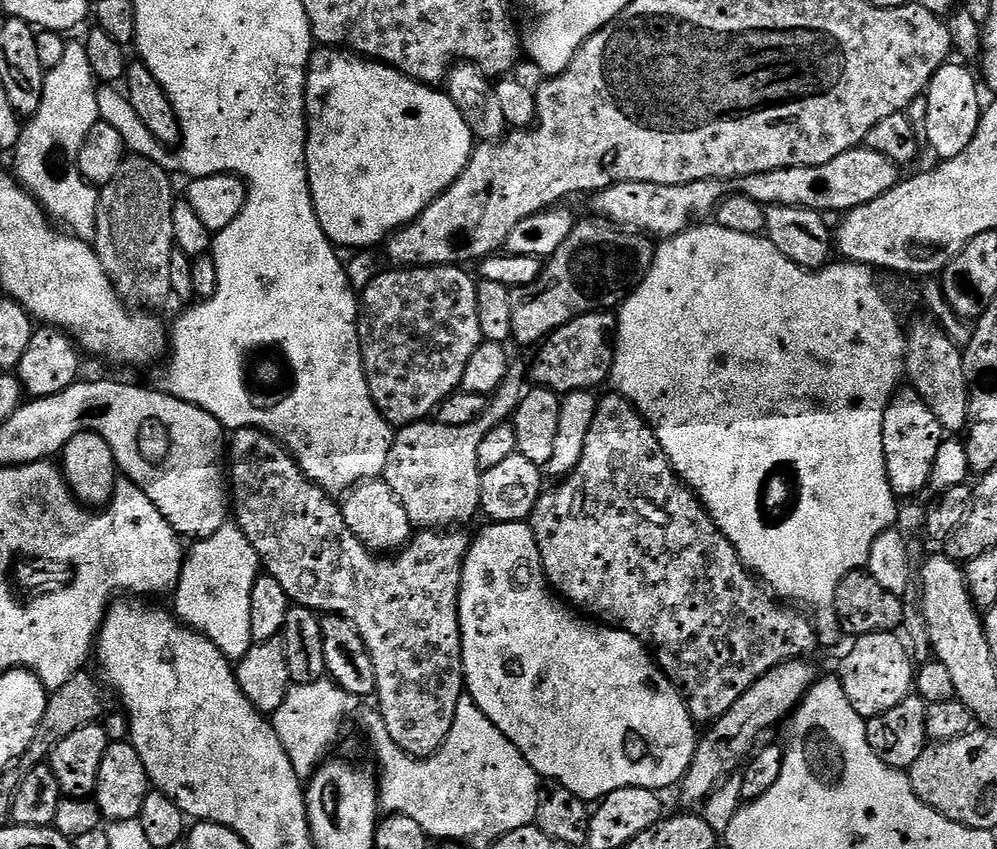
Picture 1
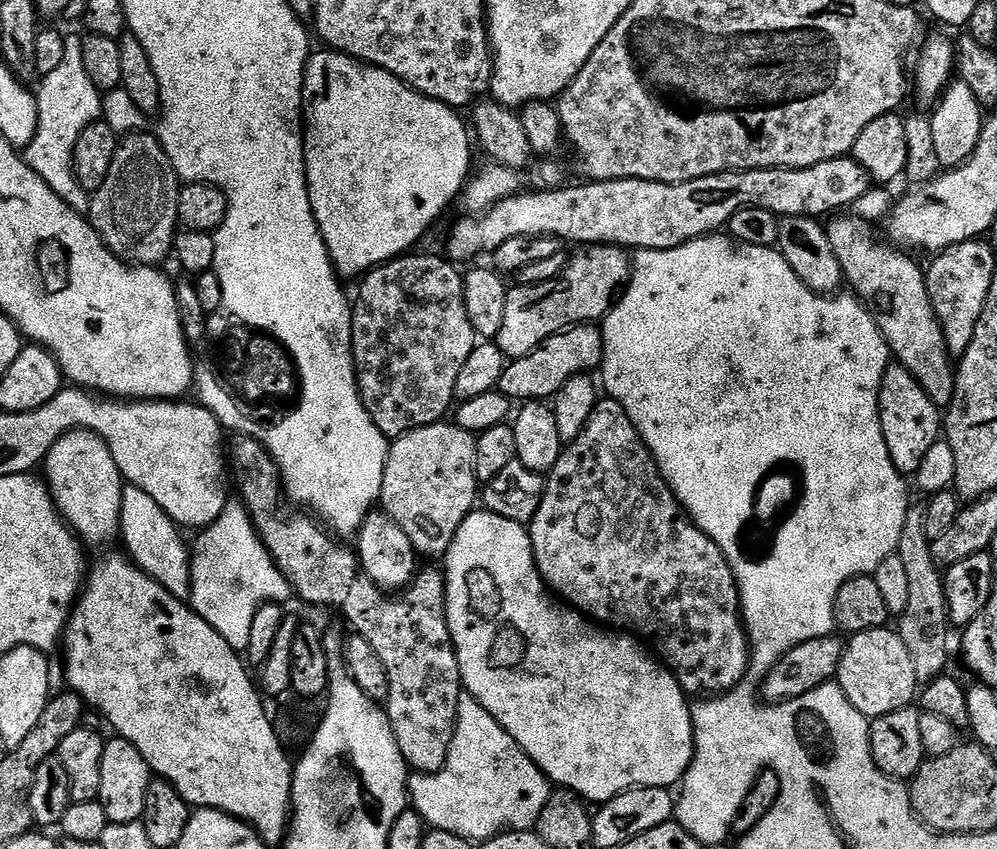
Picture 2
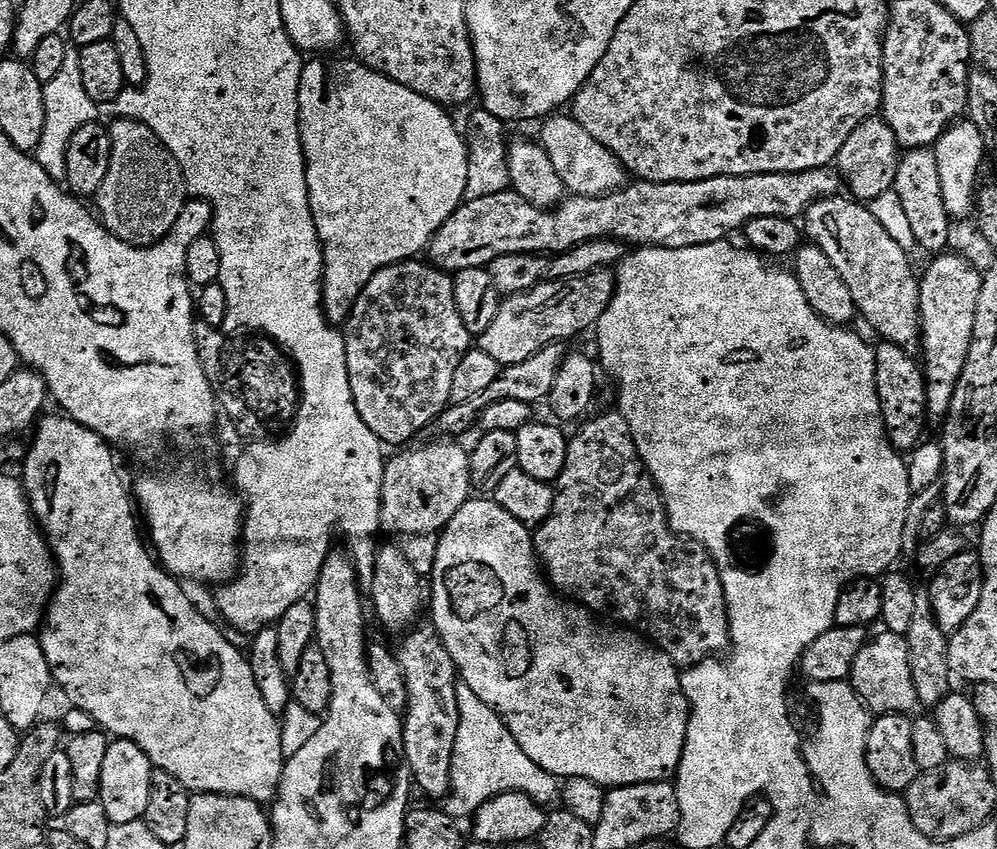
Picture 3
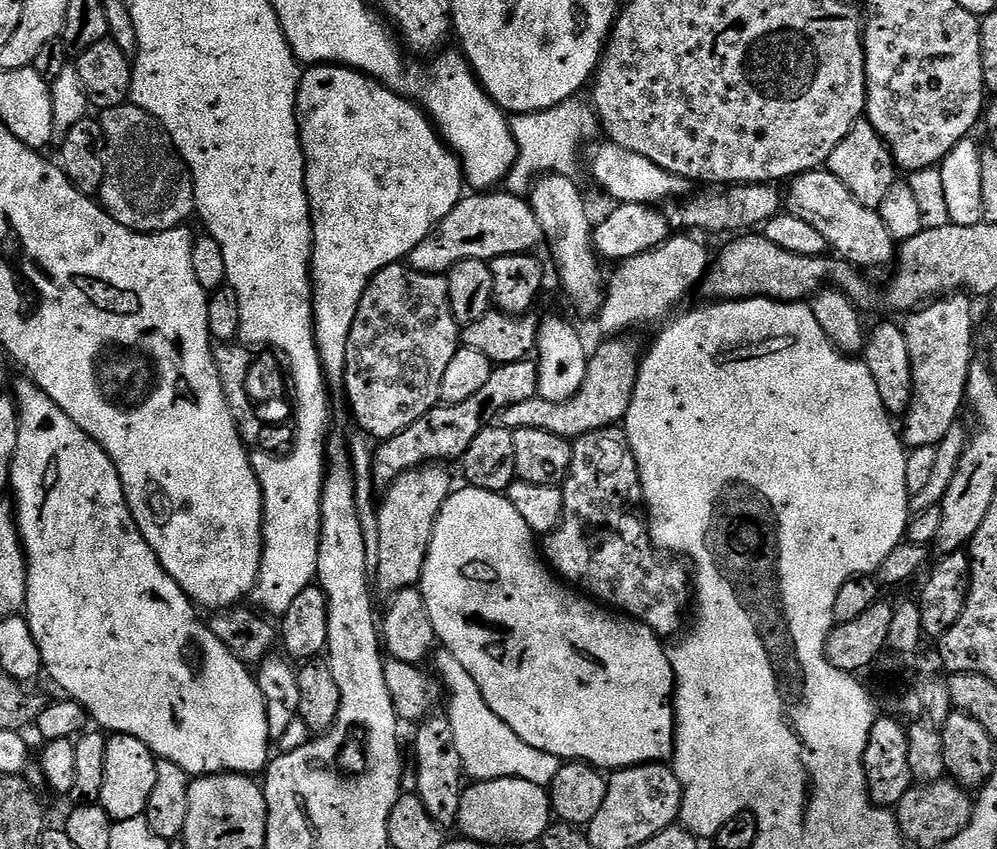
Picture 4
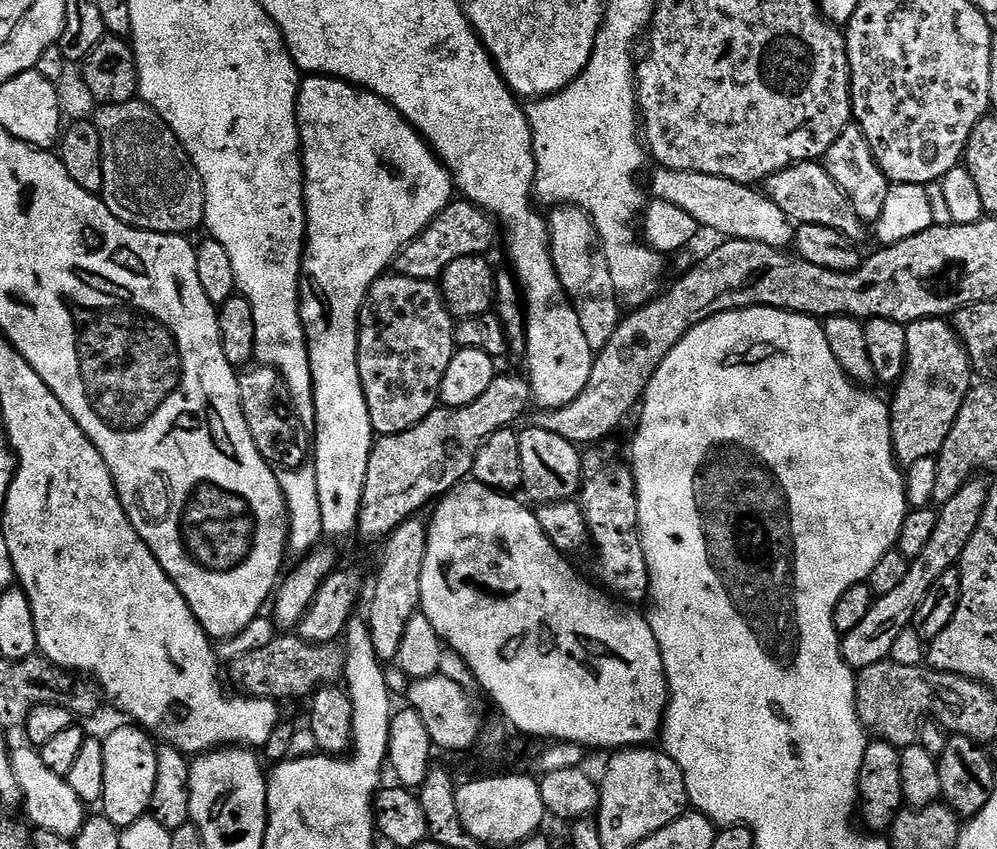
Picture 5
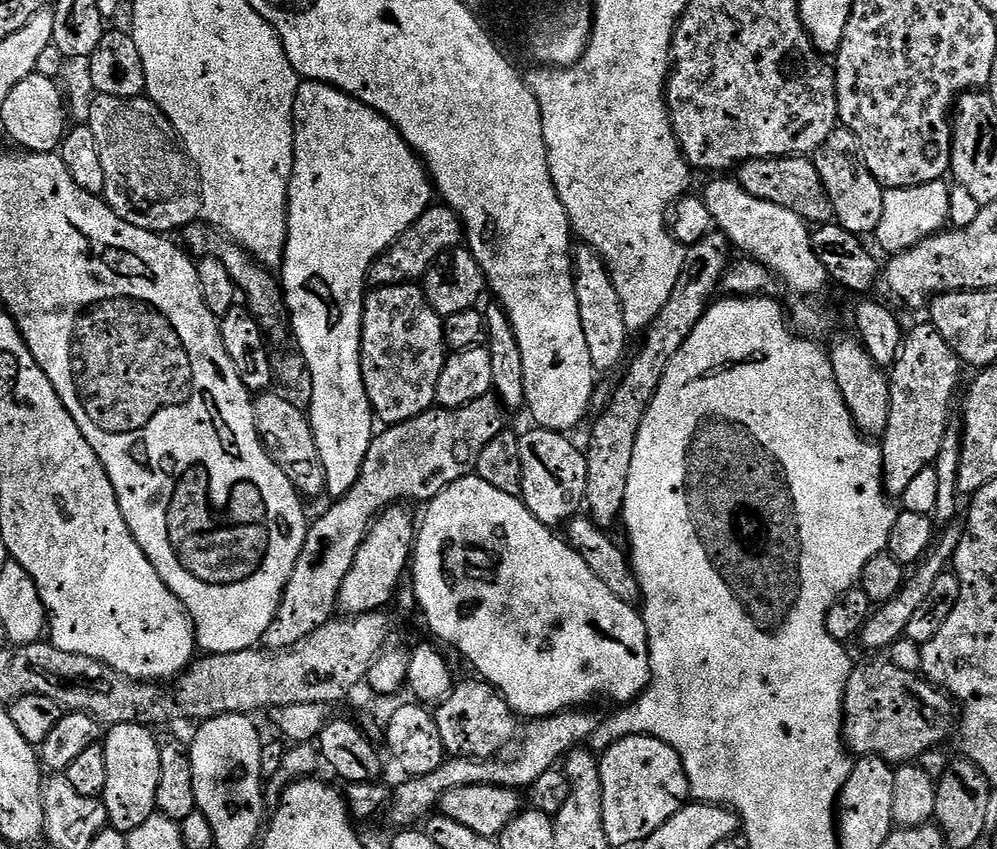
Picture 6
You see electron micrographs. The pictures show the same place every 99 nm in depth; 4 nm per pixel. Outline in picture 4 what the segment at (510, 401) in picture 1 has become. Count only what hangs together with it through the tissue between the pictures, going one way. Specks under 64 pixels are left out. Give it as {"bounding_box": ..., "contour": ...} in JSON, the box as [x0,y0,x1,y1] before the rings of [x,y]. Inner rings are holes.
{"bounding_box":[374,466,454,594],"contour":[[[421,466],[412,469],[411,472],[404,472],[392,485],[389,485],[384,495],[384,502],[379,503],[376,517],[378,518],[378,566],[374,569],[374,584],[387,594],[401,592],[403,588],[415,588],[420,583],[426,558],[428,557],[428,547],[432,541],[432,531],[436,525],[438,514],[442,506],[447,502],[449,496],[454,491],[454,483],[443,472],[440,466]]]}

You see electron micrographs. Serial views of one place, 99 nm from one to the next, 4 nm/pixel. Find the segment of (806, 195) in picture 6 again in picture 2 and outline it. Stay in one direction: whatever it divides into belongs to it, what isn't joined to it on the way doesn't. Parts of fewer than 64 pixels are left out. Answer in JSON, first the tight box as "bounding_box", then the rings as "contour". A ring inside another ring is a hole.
{"bounding_box":[826,214,956,410],"contour":[[[852,214],[833,215],[826,224],[830,246],[834,246],[834,254],[838,254],[847,287],[853,288],[849,289],[856,299],[861,300],[871,312],[878,330],[882,330],[886,338],[895,363],[914,374],[930,402],[937,404],[941,410],[947,409],[956,389],[956,368],[953,357],[948,355],[944,331],[936,321],[934,306],[930,302],[925,269],[919,268],[908,257],[911,255],[907,251],[875,244],[868,233],[867,222],[848,215]]]}

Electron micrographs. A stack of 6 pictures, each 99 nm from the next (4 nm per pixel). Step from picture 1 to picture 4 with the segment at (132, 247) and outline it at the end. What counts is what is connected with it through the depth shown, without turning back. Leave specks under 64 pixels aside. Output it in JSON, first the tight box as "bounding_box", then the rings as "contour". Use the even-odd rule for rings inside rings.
{"bounding_box":[98,102,196,232],"contour":[[[131,102],[103,109],[98,119],[106,134],[106,174],[98,193],[104,211],[135,232],[165,232],[187,225],[196,211],[194,182],[167,130]]]}

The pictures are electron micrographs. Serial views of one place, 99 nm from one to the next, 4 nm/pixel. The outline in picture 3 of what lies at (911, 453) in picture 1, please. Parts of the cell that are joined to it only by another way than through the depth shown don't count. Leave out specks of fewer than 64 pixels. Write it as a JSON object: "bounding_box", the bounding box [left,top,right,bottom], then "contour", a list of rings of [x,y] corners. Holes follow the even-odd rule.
{"bounding_box":[875,342,929,454],"contour":[[[880,342],[875,345],[875,349],[876,389],[884,419],[884,430],[892,447],[901,454],[907,454],[925,439],[924,420],[929,419],[929,414],[926,402],[928,384],[924,380],[924,370],[921,361],[913,353],[902,350],[902,346]]]}

